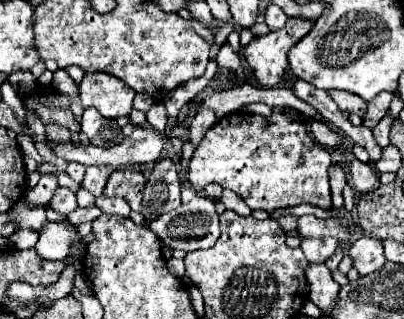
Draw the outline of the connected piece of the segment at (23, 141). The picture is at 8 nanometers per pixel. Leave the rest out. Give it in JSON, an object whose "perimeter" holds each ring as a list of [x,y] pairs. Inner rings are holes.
{"perimeter":[[[17,135],[16,139],[19,147],[21,148],[21,151],[23,152],[24,158],[33,158],[37,162],[37,165],[39,167],[42,163],[42,157],[36,150],[32,139],[26,135]]]}

